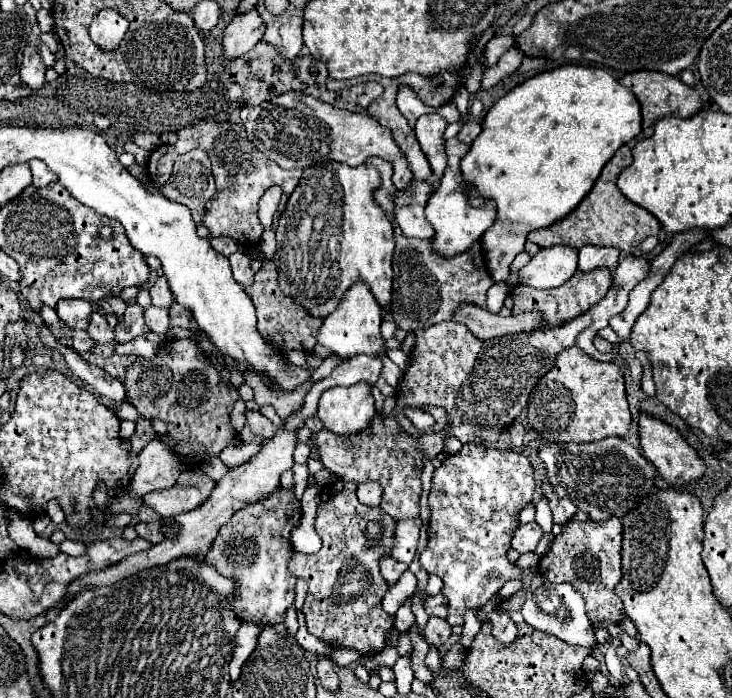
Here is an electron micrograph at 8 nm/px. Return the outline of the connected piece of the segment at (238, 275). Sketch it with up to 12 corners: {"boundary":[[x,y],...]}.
{"boundary":[[236,251],[230,259],[234,279],[250,287],[254,283],[254,271],[250,257]]}

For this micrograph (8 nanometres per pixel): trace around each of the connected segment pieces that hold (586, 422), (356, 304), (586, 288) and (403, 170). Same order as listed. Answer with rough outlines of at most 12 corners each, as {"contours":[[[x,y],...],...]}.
{"contours":[[[564,349],[526,423],[548,443],[624,437],[620,367]],[[354,283],[324,319],[318,343],[334,355],[372,355],[398,387],[402,369],[386,355],[380,305]],[[608,269],[576,271],[556,289],[514,285],[512,313],[572,321],[608,293]],[[284,93],[242,115],[284,169],[356,167],[376,155],[412,181],[392,133],[368,113]]]}

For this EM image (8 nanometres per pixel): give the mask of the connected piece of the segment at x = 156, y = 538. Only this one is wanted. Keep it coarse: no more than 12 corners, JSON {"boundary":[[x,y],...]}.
{"boundary":[[156,521],[136,523],[138,537],[160,543],[164,535],[158,531]]}

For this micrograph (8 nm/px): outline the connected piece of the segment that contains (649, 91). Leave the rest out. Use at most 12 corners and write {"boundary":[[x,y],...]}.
{"boundary":[[634,71],[620,83],[636,95],[642,133],[662,117],[690,117],[700,95],[678,77]]}

